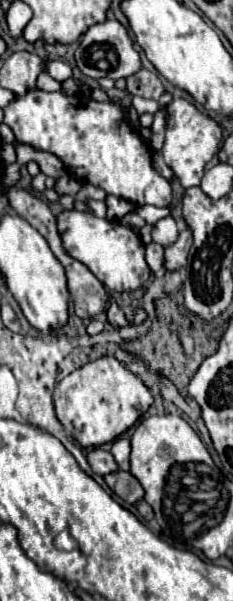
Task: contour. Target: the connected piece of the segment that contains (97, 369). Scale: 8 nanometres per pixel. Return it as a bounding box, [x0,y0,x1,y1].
[54,357,152,449]

